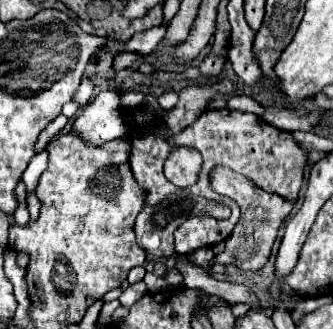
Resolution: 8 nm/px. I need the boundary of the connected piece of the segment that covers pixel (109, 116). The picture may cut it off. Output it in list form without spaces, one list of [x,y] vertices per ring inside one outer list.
[[[102,90],[92,102],[88,102],[78,118],[74,120],[74,130],[82,140],[102,146],[104,142],[126,136],[126,126],[120,122],[120,98],[114,90]]]

